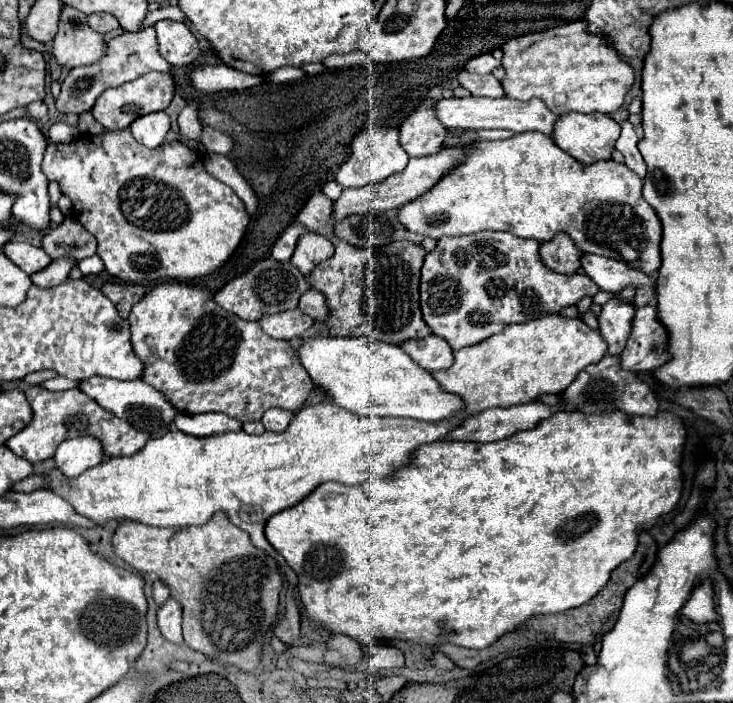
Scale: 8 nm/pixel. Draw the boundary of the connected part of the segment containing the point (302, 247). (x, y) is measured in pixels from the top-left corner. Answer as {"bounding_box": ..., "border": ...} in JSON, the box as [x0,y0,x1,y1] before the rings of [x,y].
{"bounding_box":[291,234,335,276],"border":[[[307,234],[301,236],[297,242],[295,254],[291,258],[291,264],[303,272],[303,276],[309,276],[317,264],[321,264],[325,258],[331,258],[335,252],[333,242],[319,234]]]}

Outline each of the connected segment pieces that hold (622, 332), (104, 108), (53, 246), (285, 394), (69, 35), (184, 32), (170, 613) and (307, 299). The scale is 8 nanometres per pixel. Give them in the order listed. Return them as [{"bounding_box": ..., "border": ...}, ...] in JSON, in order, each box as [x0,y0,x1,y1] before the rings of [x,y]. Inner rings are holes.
[{"bounding_box":[599,298,635,356],"border":[[[613,298],[609,304],[603,304],[603,310],[599,314],[599,334],[607,342],[609,354],[619,356],[623,352],[633,328],[633,316],[635,306],[629,300]]]},{"bounding_box":[91,72,175,130],"border":[[[149,72],[133,82],[125,82],[121,86],[115,86],[115,88],[109,88],[105,90],[91,114],[95,116],[95,120],[107,128],[107,130],[123,130],[123,128],[129,128],[131,122],[135,122],[139,116],[143,114],[149,114],[149,112],[159,112],[159,110],[165,110],[173,98],[173,92],[175,92],[175,86],[173,86],[173,78],[171,74],[165,74],[165,72]]]},{"bounding_box":[41,216,97,262],"border":[[[65,216],[57,228],[49,230],[43,236],[41,246],[53,260],[71,258],[75,262],[93,256],[97,250],[95,238],[75,220],[75,216]]]},{"bounding_box":[129,284,313,422],"border":[[[159,284],[145,294],[137,306],[133,306],[129,324],[133,352],[143,360],[141,380],[163,392],[183,414],[223,412],[239,422],[261,420],[263,412],[273,406],[297,412],[313,390],[307,372],[291,360],[293,346],[289,342],[269,338],[257,322],[247,322],[231,312],[225,312],[203,288]]]},{"bounding_box":[53,6,105,68],"border":[[[63,6],[59,32],[53,40],[53,58],[65,68],[89,66],[105,56],[105,36],[89,28],[87,14]]]},{"bounding_box":[155,20,201,66],"border":[[[161,20],[155,24],[159,54],[171,66],[189,66],[201,52],[197,36],[181,22]]]},{"bounding_box":[157,598,183,644],"border":[[[169,598],[159,610],[157,610],[157,624],[159,624],[159,630],[161,634],[171,640],[171,642],[177,642],[181,644],[183,642],[183,636],[181,636],[181,604],[177,604],[177,600]]]},{"bounding_box":[299,288,329,322],"border":[[[309,288],[301,300],[299,300],[299,310],[305,312],[307,316],[311,316],[317,322],[325,322],[329,318],[329,308],[325,302],[325,294],[317,292],[313,288]]]}]

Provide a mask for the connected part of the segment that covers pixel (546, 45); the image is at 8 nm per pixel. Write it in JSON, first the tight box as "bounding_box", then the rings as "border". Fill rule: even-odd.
{"bounding_box":[501,20,633,116],"border":[[[585,20],[569,22],[551,30],[517,36],[501,46],[505,78],[501,86],[513,100],[543,100],[555,116],[567,112],[613,114],[633,84],[633,68],[619,60],[613,48],[607,48],[599,34],[589,34]]]}

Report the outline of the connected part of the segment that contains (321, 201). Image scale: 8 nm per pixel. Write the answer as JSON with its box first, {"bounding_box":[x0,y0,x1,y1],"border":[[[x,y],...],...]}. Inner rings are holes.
{"bounding_box":[299,192,333,234],"border":[[[315,192],[303,206],[303,218],[299,218],[299,222],[311,230],[325,234],[325,230],[329,228],[331,214],[333,214],[331,200],[323,192]]]}

